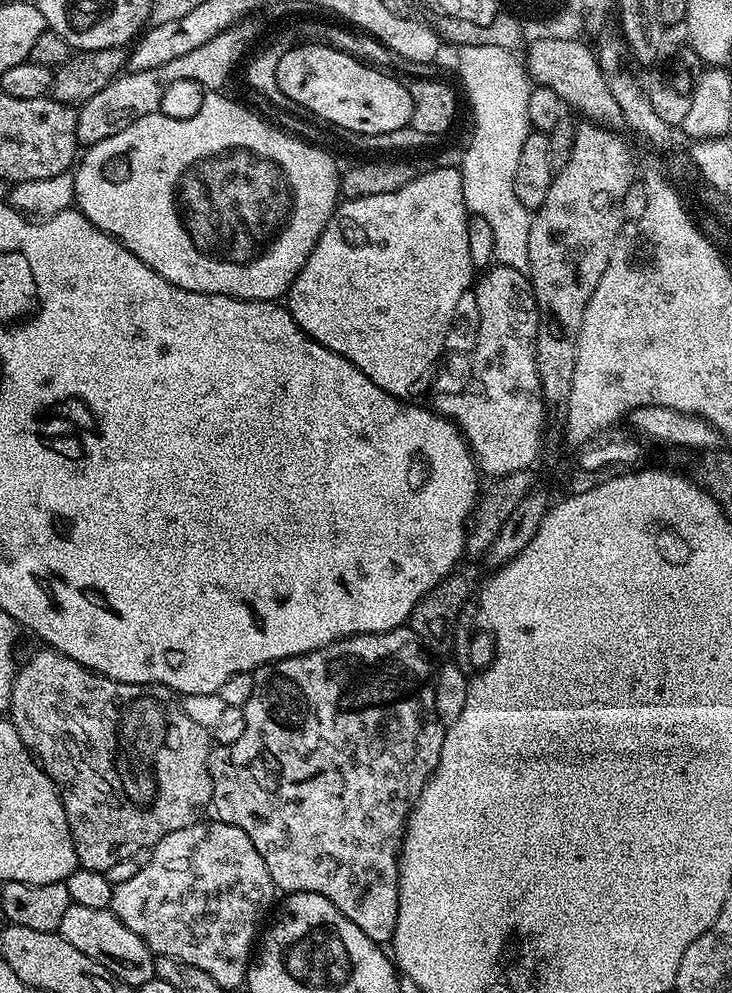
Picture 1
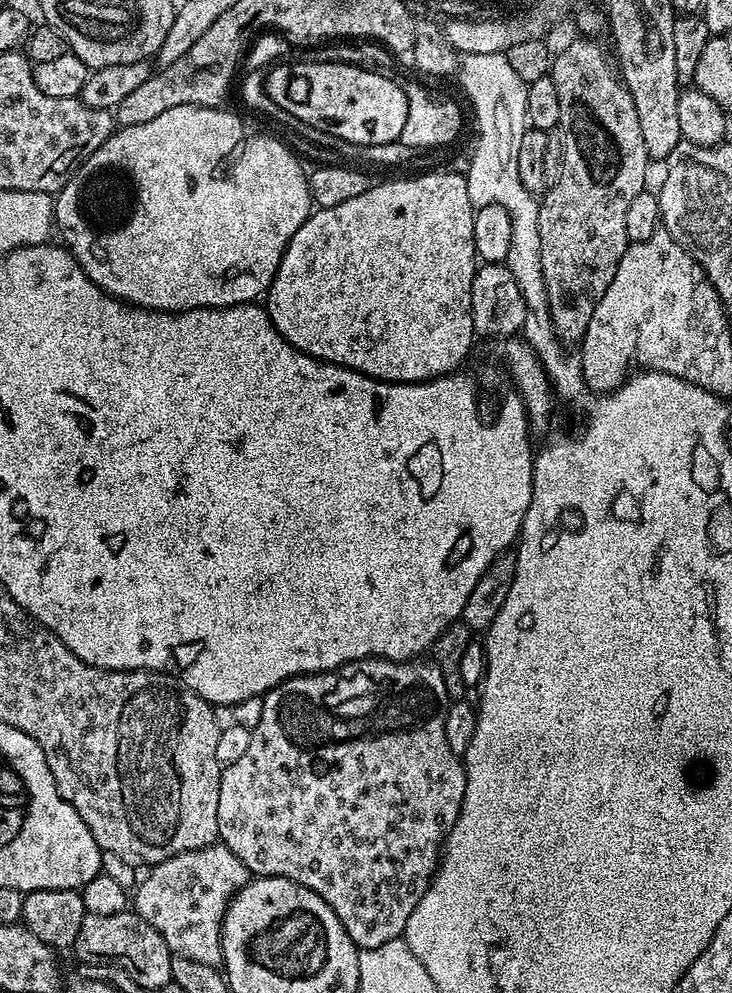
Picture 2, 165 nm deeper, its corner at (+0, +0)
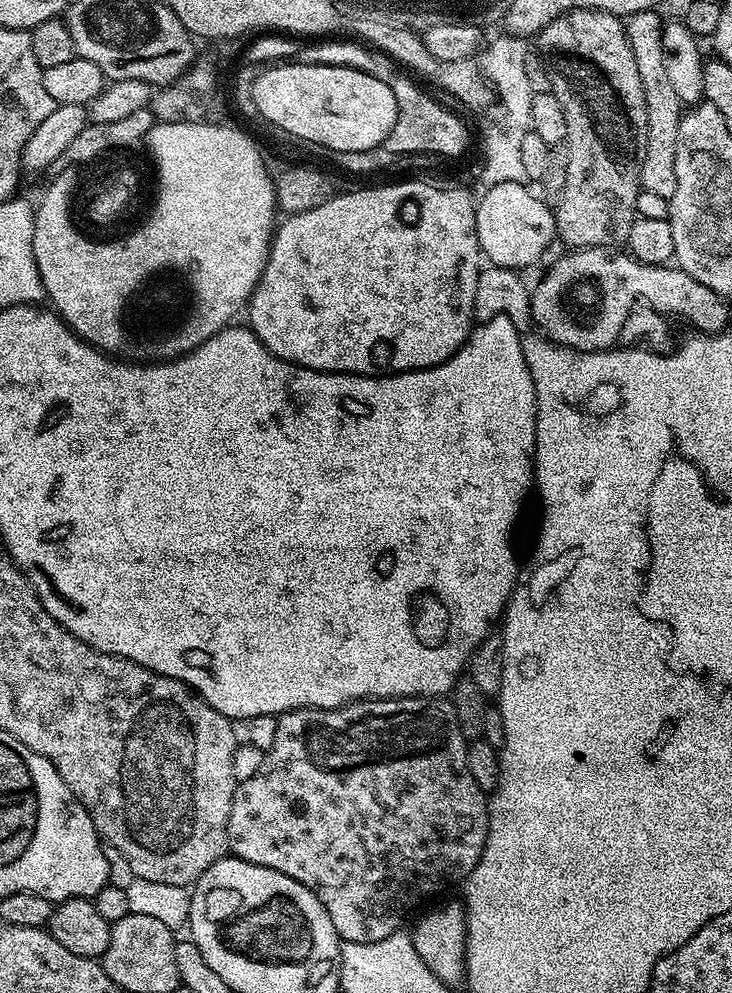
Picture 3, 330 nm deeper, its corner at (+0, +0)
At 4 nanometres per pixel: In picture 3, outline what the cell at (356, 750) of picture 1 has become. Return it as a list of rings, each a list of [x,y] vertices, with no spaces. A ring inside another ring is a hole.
[[[398,696],[395,698],[361,698],[351,704],[346,704],[342,708],[295,708],[289,712],[281,712],[276,717],[277,730],[273,745],[268,751],[263,753],[264,761],[260,764],[260,769],[253,776],[248,776],[239,781],[236,785],[236,793],[230,806],[230,822],[228,823],[228,847],[231,855],[237,856],[240,860],[245,860],[258,866],[266,866],[270,870],[278,870],[278,874],[286,874],[286,878],[294,878],[302,882],[310,891],[319,896],[322,906],[326,906],[326,914],[330,914],[330,922],[334,922],[334,930],[340,935],[344,942],[382,942],[382,938],[390,938],[390,934],[401,931],[405,927],[404,919],[423,902],[427,896],[432,896],[435,892],[440,892],[443,888],[448,888],[451,884],[459,885],[461,881],[472,873],[474,866],[480,861],[480,854],[484,849],[484,842],[488,837],[488,800],[486,792],[480,789],[480,784],[476,781],[473,765],[468,763],[468,744],[459,728],[458,718],[455,716],[455,708],[451,699],[439,696]]]

